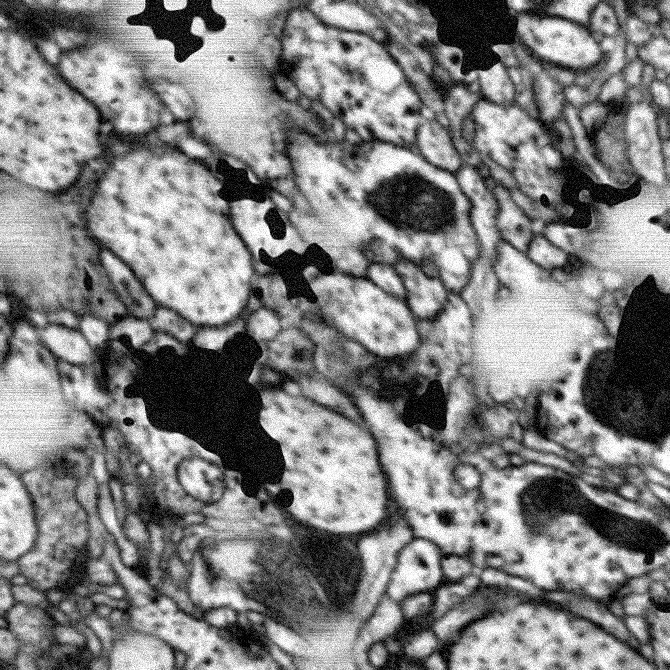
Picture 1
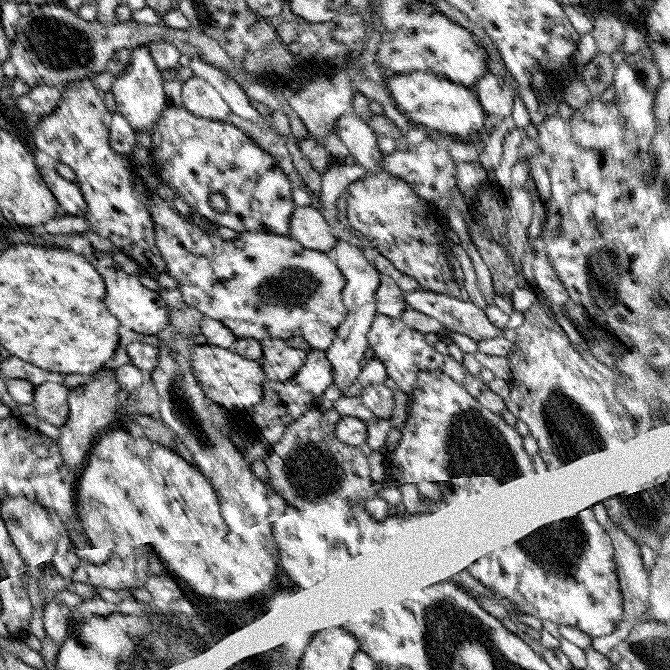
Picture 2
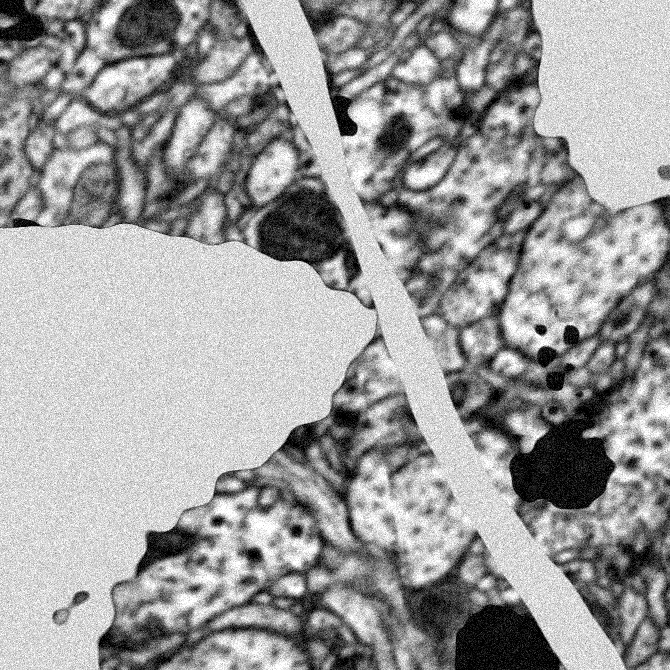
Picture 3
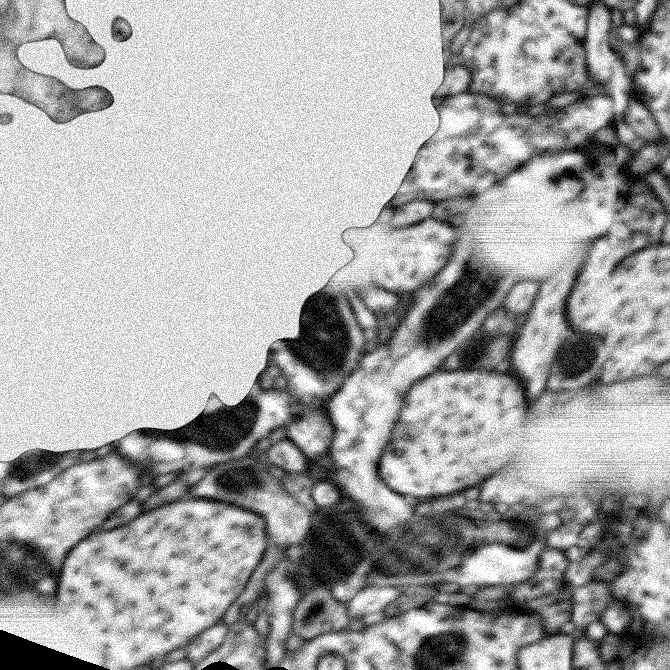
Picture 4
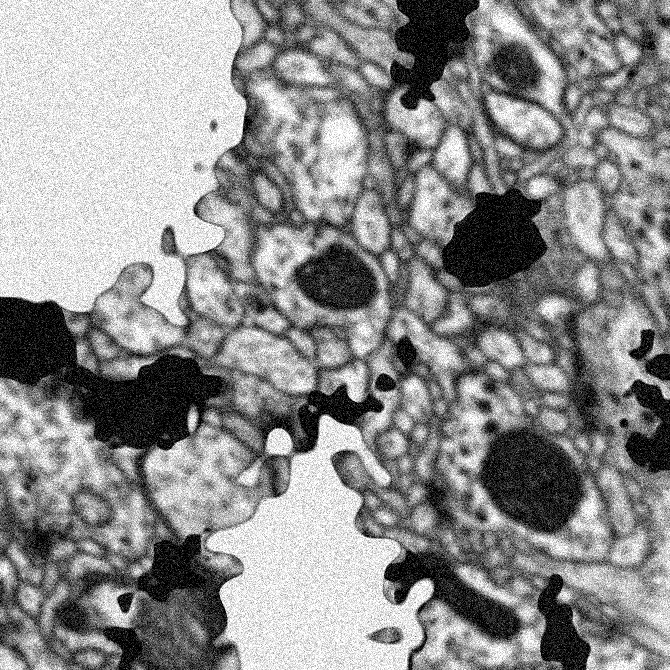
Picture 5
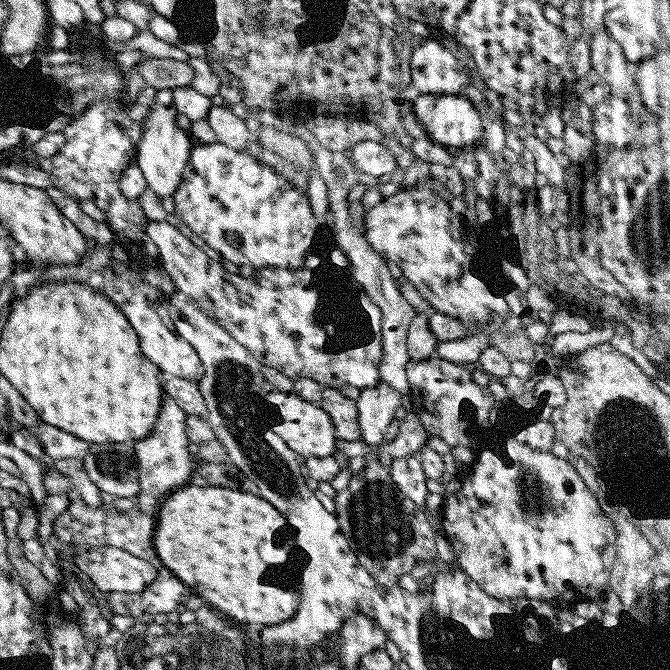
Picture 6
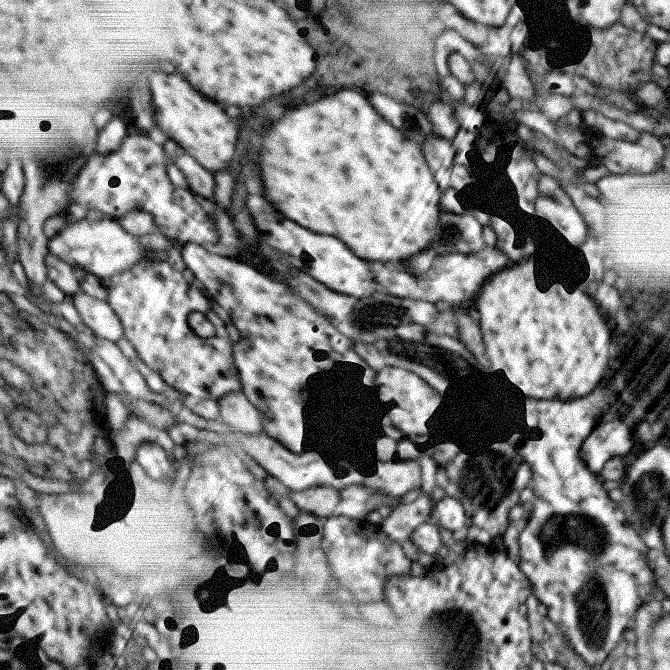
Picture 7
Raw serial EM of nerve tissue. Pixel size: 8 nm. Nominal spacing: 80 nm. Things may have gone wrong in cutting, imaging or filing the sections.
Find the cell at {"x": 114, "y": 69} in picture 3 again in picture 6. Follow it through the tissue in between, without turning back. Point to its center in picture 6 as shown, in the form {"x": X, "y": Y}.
{"x": 451, "y": 120}

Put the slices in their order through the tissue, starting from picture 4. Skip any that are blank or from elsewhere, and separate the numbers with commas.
4, 6, 7, 2, 1, 5, 3

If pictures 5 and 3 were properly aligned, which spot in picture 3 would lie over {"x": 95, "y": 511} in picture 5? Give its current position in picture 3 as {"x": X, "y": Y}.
{"x": 574, "y": 515}

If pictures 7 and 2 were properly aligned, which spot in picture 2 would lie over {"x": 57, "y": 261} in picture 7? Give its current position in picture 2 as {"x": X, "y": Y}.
{"x": 152, "y": 59}

